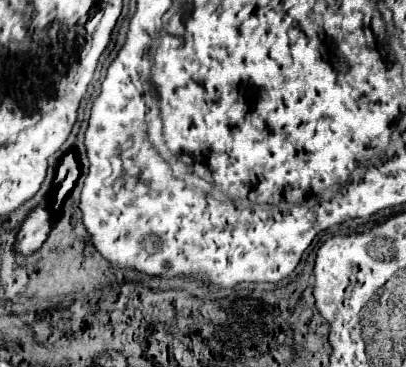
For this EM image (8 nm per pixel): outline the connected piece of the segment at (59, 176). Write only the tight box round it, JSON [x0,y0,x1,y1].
[52,154,79,215]

